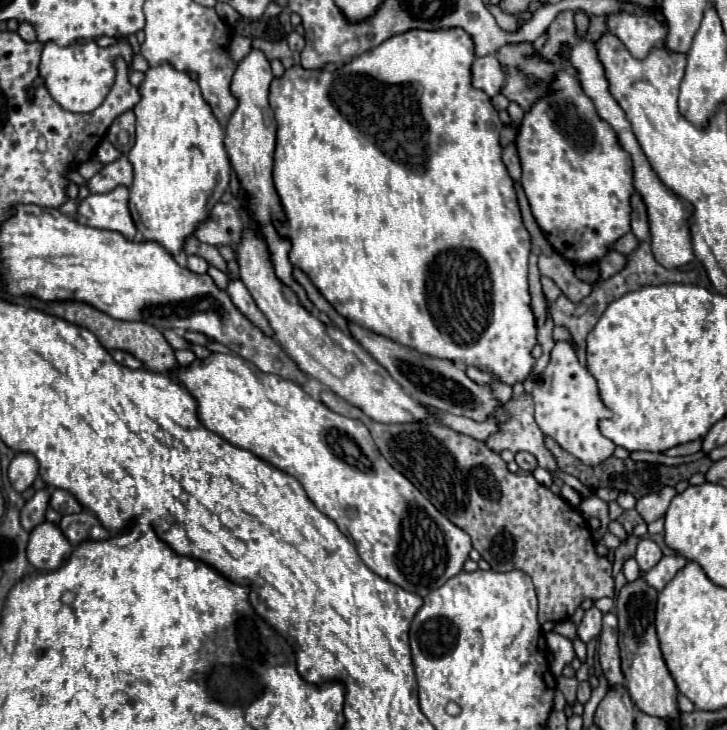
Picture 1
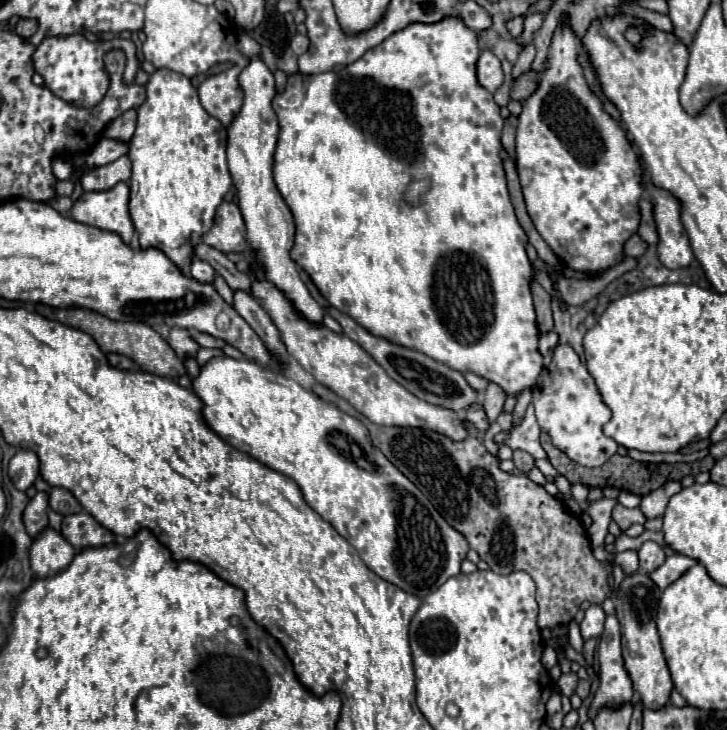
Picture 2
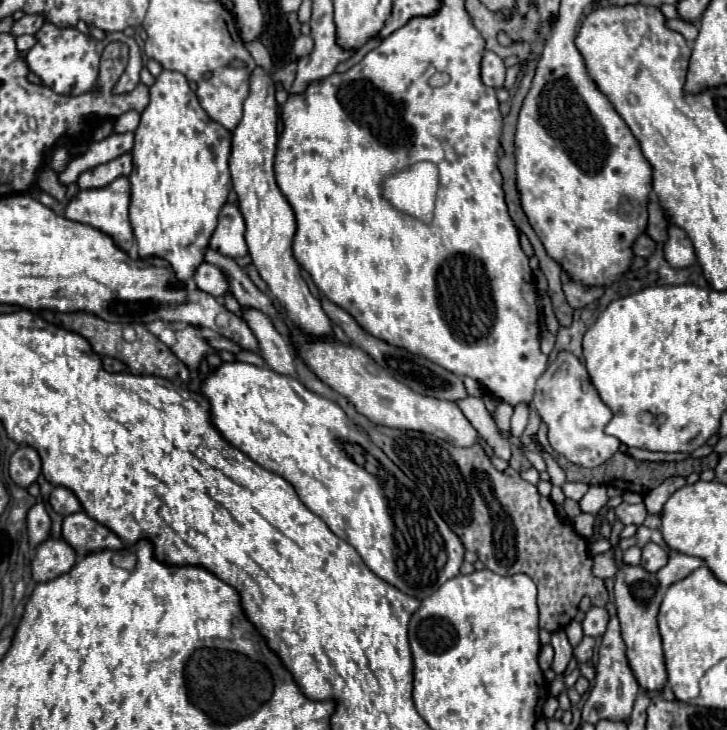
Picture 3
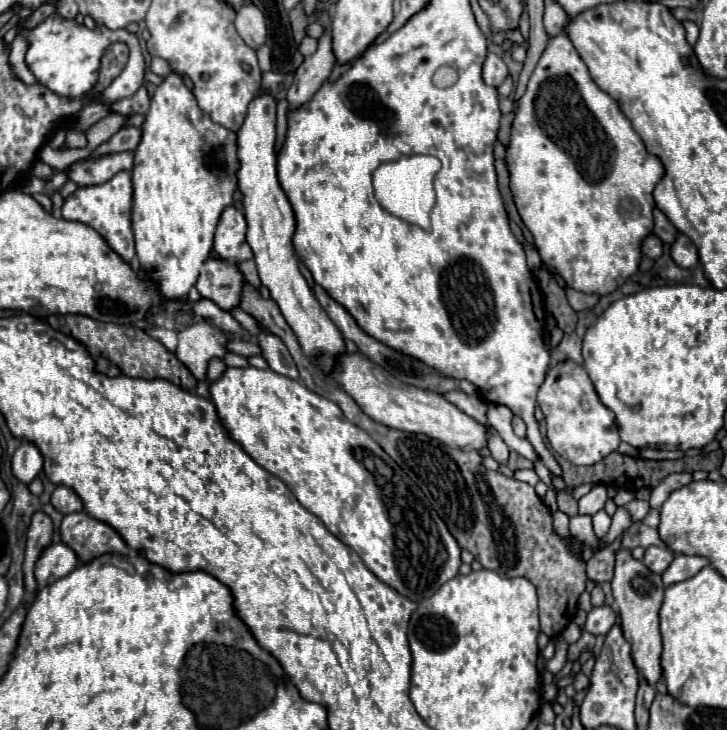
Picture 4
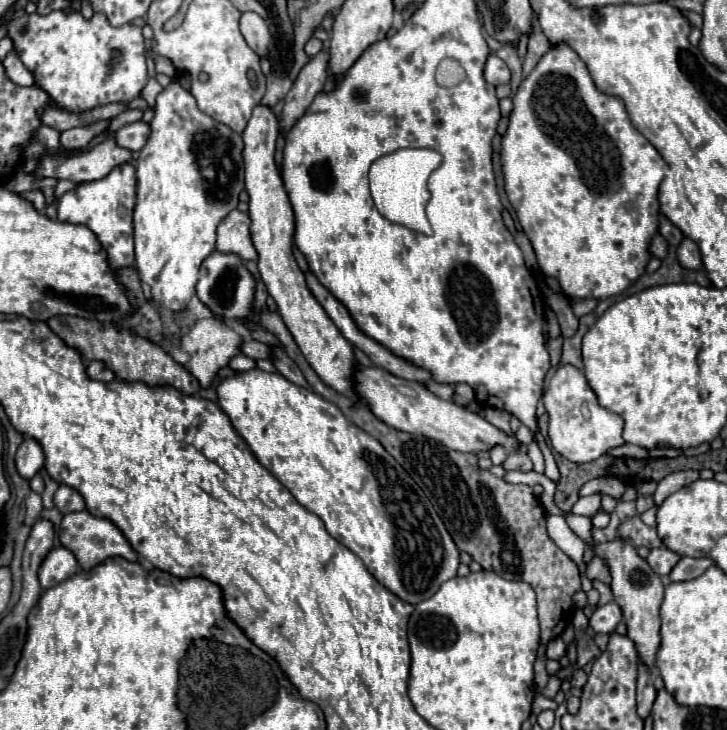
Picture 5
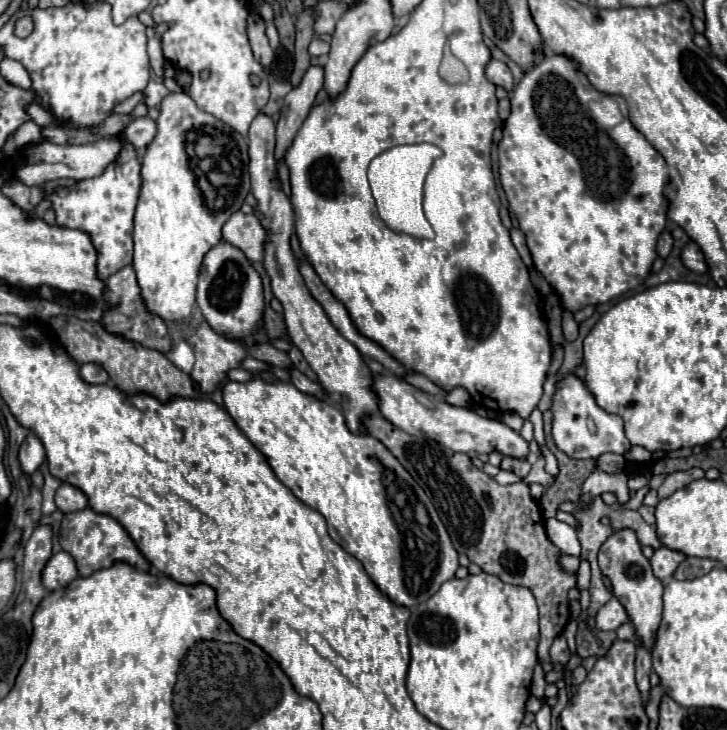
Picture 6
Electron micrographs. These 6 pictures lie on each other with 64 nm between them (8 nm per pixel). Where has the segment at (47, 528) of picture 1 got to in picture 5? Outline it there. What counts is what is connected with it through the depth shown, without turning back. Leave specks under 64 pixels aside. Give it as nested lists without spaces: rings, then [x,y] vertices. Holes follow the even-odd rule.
[[[54,548],[46,560],[42,562],[40,570],[38,570],[38,578],[44,590],[68,580],[70,576],[74,576],[78,570],[78,562],[74,558],[74,554],[66,548]]]

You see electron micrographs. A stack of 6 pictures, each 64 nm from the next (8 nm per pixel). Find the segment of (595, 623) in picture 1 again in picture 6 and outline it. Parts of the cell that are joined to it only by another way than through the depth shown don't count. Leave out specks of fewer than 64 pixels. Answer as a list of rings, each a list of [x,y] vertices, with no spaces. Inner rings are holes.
[[[612,596],[608,600],[608,604],[604,604],[604,608],[600,608],[598,616],[596,616],[596,628],[598,630],[616,630],[620,624],[628,622],[628,614],[626,608]]]

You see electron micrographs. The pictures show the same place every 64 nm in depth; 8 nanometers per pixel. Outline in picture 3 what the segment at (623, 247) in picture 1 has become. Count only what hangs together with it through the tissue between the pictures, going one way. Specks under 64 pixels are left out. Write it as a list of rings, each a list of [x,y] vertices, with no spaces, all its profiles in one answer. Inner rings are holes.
[[[642,234],[634,244],[634,254],[642,256],[642,258],[648,258],[648,256],[654,254],[654,248],[656,248],[656,242],[648,234]]]

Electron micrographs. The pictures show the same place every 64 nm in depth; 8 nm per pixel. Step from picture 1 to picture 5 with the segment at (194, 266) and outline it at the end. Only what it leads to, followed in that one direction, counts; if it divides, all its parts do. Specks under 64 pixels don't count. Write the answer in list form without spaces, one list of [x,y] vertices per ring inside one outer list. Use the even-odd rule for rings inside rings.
[[[214,250],[200,266],[200,280],[196,286],[198,300],[220,320],[240,320],[252,314],[254,308],[254,290],[256,290],[256,278],[246,268],[244,260],[236,254],[224,254]]]

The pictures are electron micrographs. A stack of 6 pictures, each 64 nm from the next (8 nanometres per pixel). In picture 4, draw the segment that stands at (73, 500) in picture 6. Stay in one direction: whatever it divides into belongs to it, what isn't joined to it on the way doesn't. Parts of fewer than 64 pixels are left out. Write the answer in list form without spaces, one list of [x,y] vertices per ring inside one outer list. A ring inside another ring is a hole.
[[[56,486],[56,490],[52,492],[52,506],[62,514],[72,514],[72,512],[84,510],[80,496],[68,486]]]

